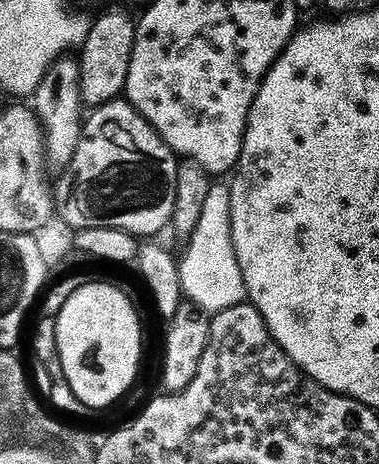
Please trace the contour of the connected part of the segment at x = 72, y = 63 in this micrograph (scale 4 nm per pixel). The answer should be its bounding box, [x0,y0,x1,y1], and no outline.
[29,55,85,166]

